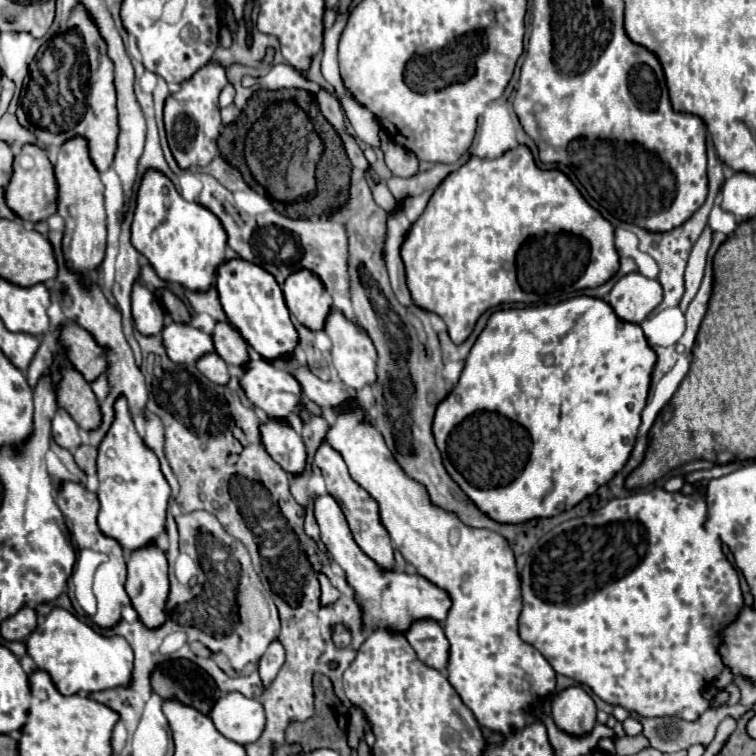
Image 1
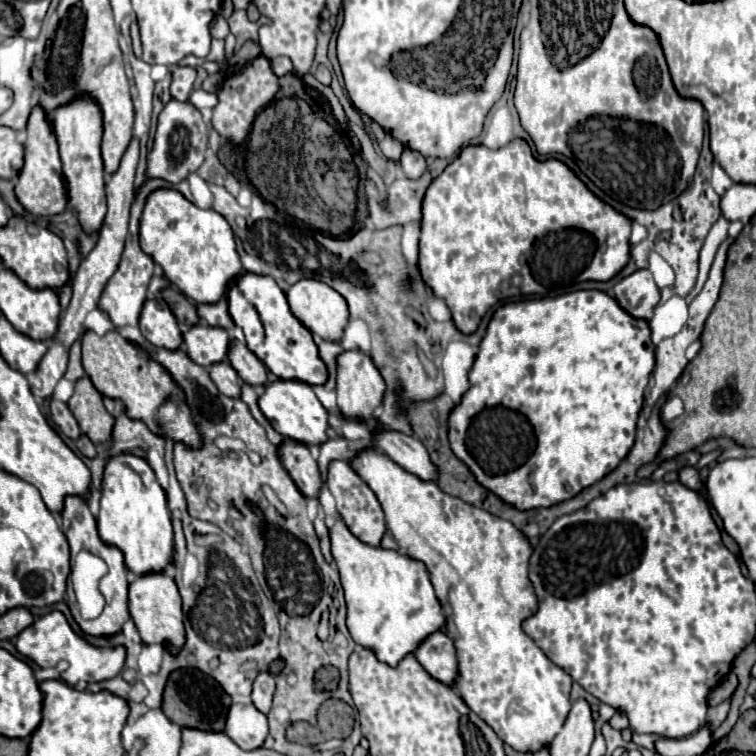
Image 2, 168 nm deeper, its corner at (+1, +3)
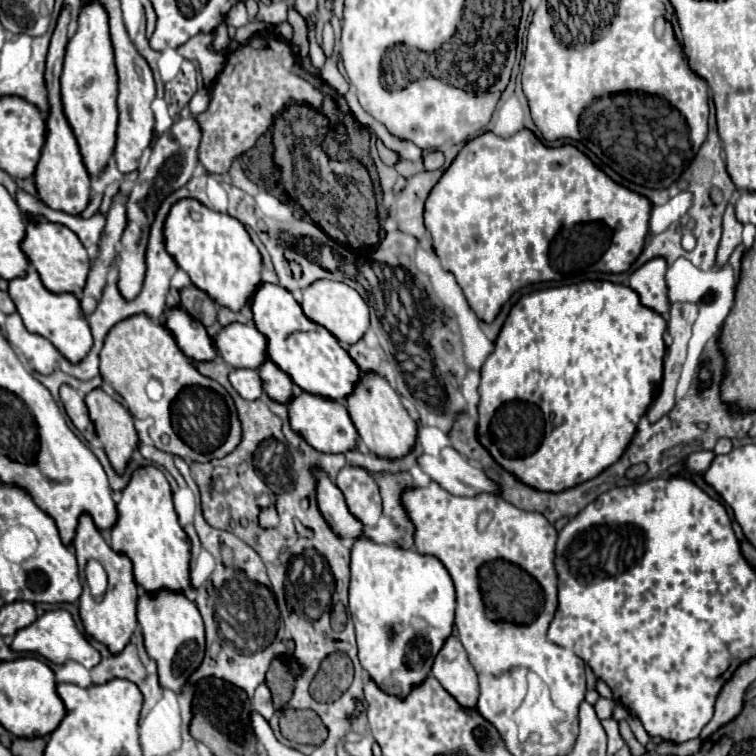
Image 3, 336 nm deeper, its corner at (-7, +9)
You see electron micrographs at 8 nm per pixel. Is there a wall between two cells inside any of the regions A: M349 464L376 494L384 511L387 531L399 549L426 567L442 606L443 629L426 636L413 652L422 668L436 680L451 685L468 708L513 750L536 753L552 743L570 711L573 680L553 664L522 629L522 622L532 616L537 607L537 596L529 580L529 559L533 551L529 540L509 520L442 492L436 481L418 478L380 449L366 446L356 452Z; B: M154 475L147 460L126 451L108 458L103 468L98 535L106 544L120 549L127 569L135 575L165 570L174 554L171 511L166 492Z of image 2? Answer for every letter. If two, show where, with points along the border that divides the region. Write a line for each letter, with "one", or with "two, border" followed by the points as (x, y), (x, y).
A: two, border (443, 629), (453, 644), (457, 661), (457, 671), (452, 685)
B: one

